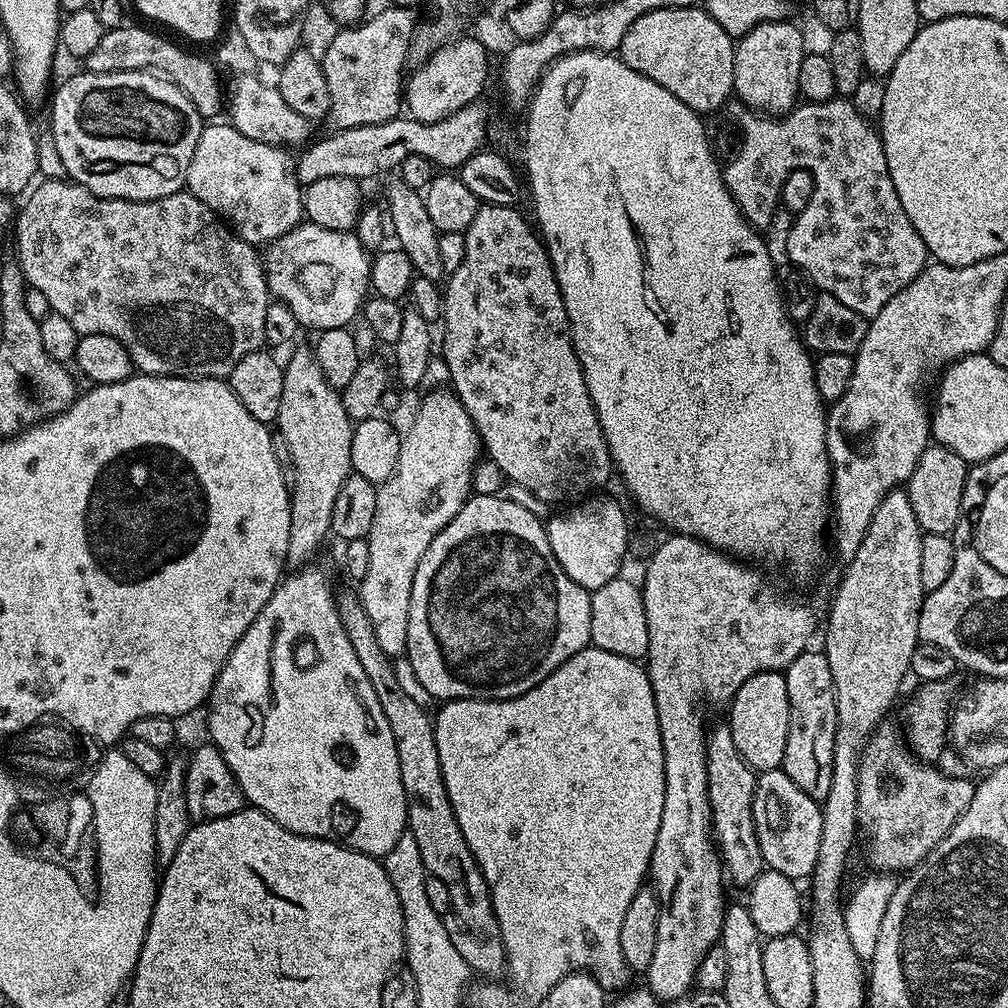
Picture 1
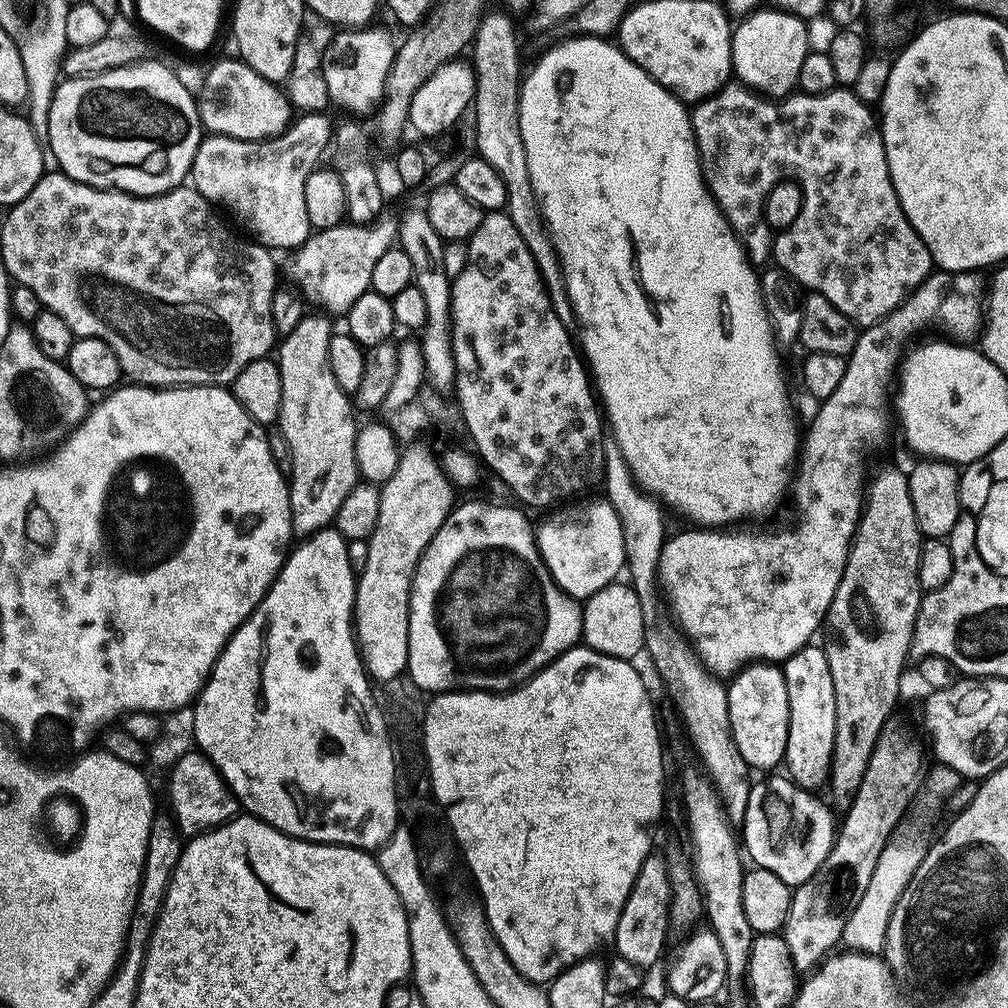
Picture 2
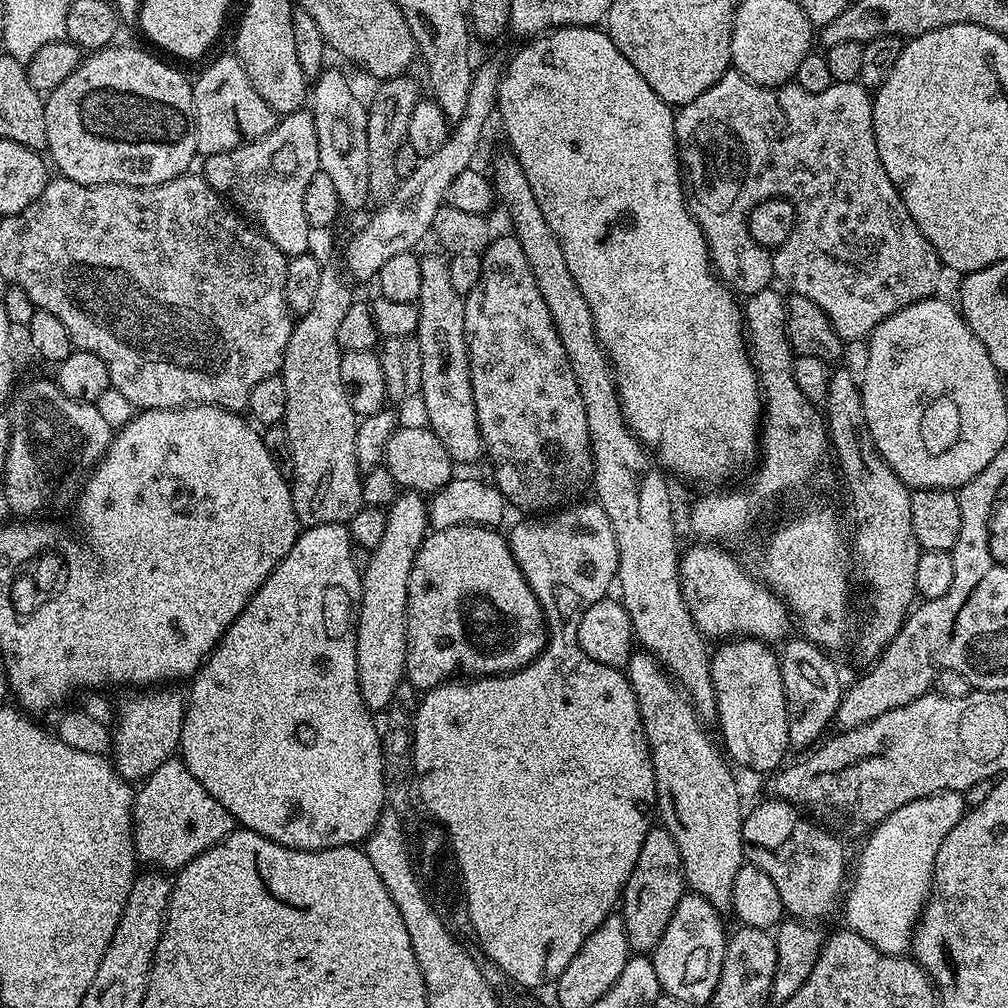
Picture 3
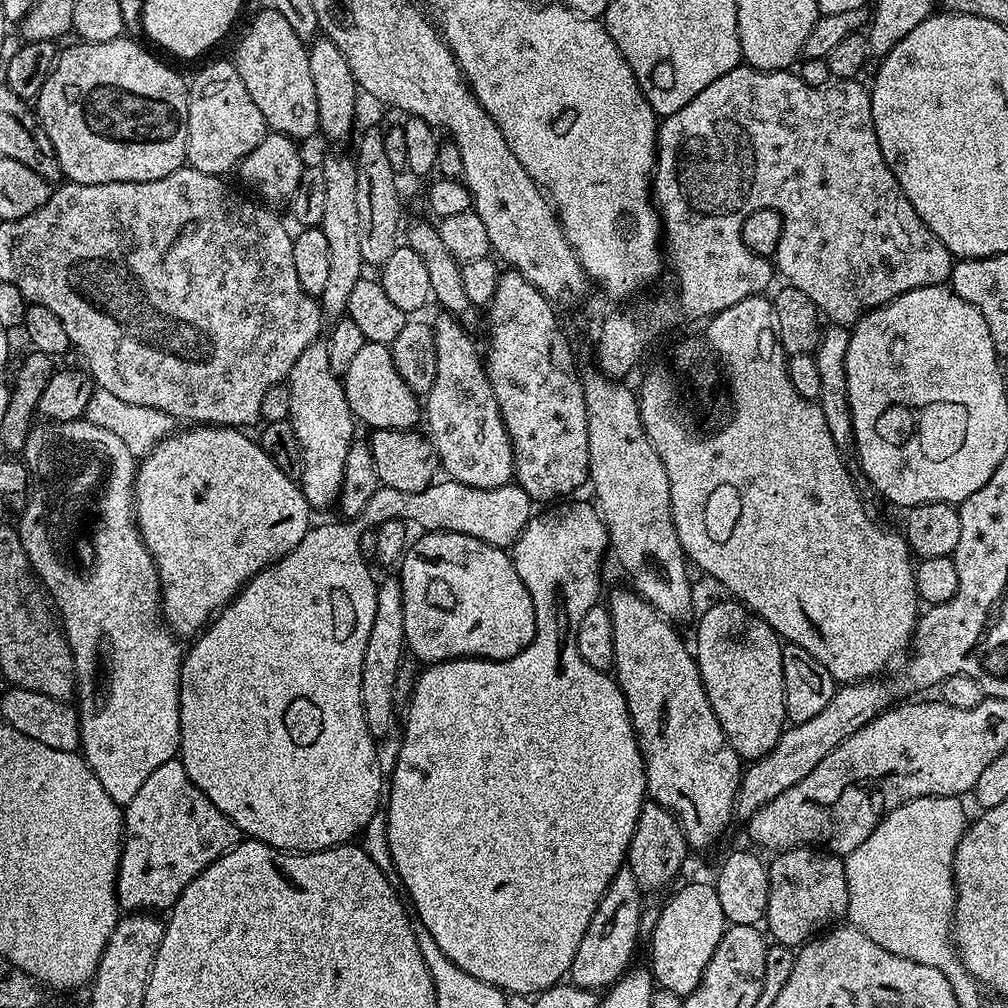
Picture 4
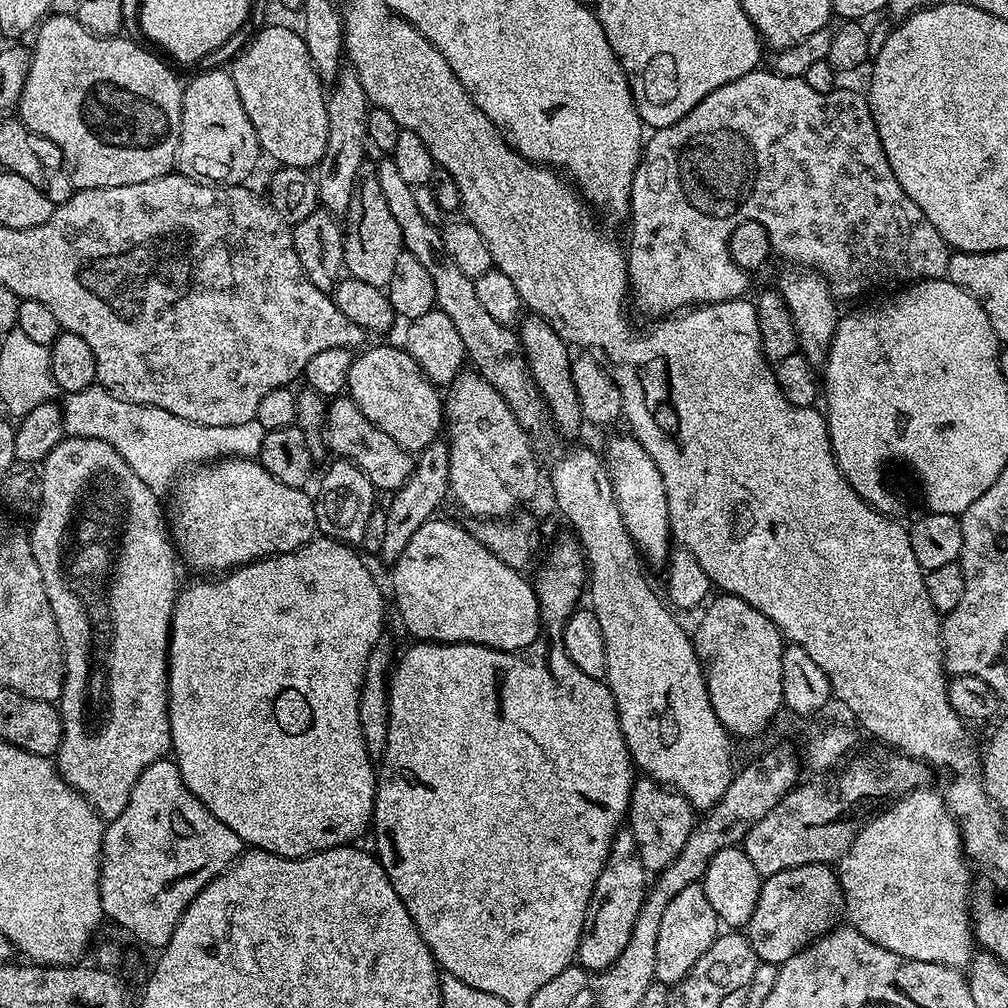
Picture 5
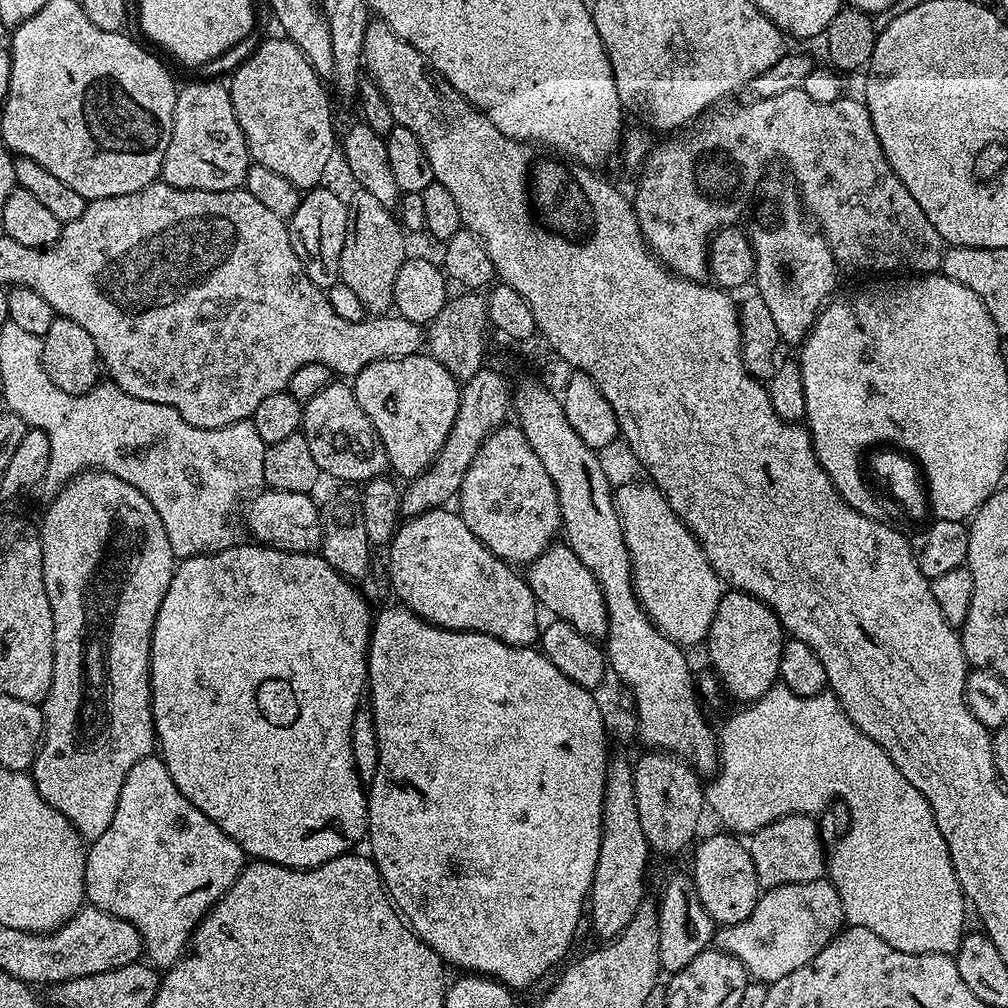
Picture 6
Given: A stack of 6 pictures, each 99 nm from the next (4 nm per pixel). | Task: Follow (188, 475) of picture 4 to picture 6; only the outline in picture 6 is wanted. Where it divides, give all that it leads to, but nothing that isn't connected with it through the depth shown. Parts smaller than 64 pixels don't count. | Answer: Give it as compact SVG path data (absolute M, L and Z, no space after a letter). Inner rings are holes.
M273 488L257 491L247 501L248 509L247 504L243 509L247 535L265 548L277 548L283 552L315 553L321 547L324 535L320 525L320 508L312 499L307 492L294 494Z

